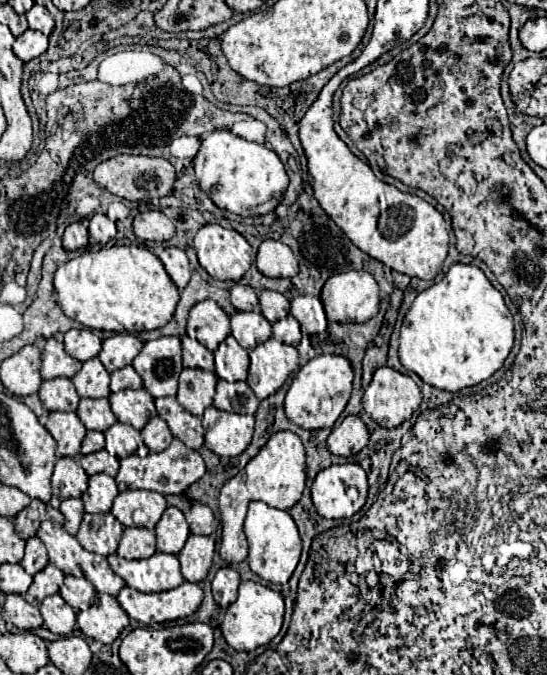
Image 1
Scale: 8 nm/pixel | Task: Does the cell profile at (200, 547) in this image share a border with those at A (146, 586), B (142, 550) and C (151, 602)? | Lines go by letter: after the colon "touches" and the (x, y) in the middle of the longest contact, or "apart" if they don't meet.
A: touches (179, 567)
B: apart
C: touches (191, 582)

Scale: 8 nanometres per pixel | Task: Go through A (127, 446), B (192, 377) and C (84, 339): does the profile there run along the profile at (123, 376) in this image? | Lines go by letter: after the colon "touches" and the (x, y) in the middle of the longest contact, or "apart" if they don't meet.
A: apart
B: apart
C: apart

